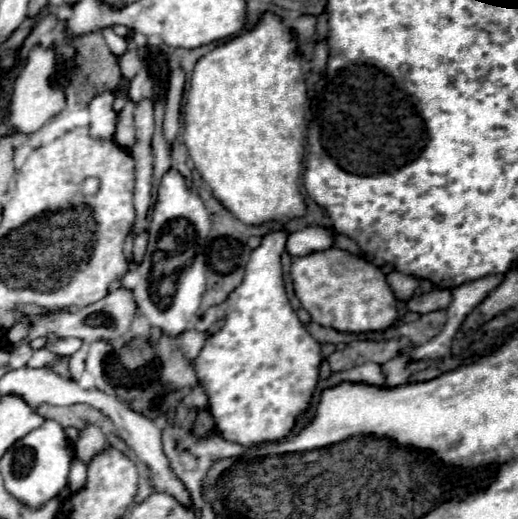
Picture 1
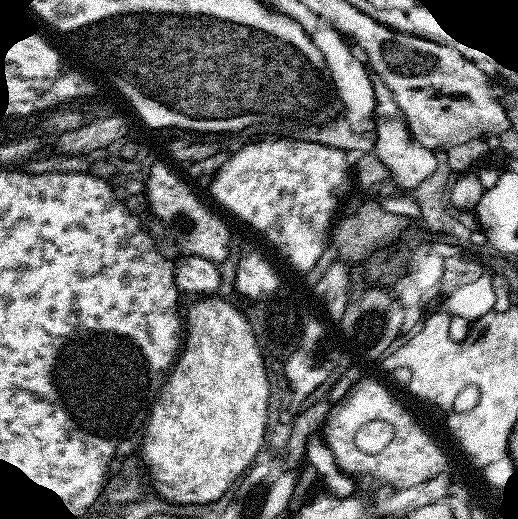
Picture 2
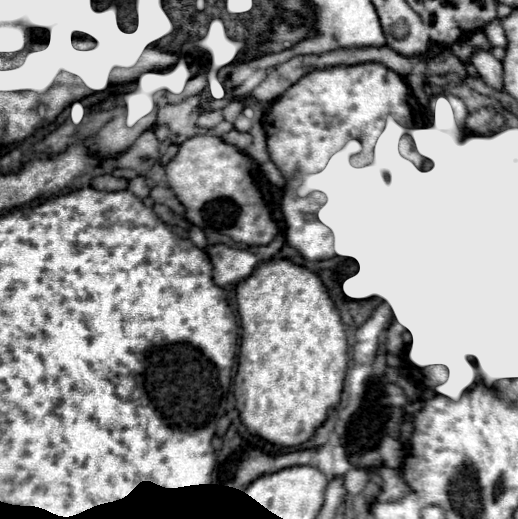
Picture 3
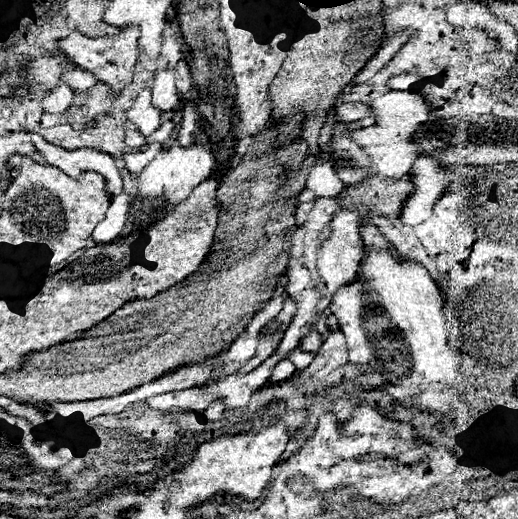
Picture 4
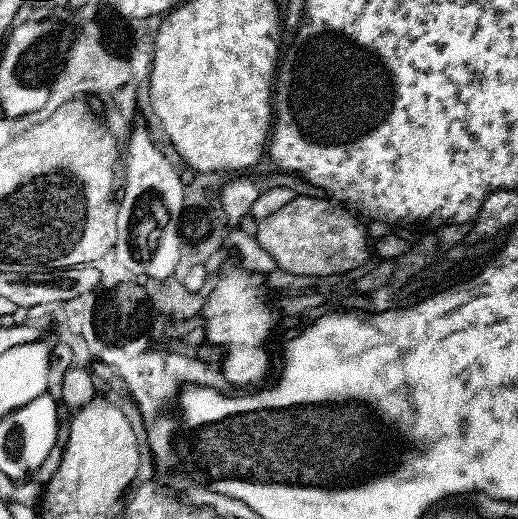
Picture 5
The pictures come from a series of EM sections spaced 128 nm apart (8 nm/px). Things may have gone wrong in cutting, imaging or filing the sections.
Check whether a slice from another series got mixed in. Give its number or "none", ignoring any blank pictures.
4

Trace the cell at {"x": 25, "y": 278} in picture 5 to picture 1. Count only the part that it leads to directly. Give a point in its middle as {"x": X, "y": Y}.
{"x": 110, "y": 320}

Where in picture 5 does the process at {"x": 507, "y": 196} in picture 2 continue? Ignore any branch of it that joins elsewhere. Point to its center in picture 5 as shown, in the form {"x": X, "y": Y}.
{"x": 22, "y": 444}

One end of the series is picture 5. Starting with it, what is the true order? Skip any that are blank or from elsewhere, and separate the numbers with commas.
5, 1, 2, 3

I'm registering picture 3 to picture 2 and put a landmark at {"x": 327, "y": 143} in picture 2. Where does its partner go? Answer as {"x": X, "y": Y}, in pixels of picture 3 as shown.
{"x": 364, "y": 71}

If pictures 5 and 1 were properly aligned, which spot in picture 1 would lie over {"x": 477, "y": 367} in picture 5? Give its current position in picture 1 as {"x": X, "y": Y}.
{"x": 474, "y": 434}

